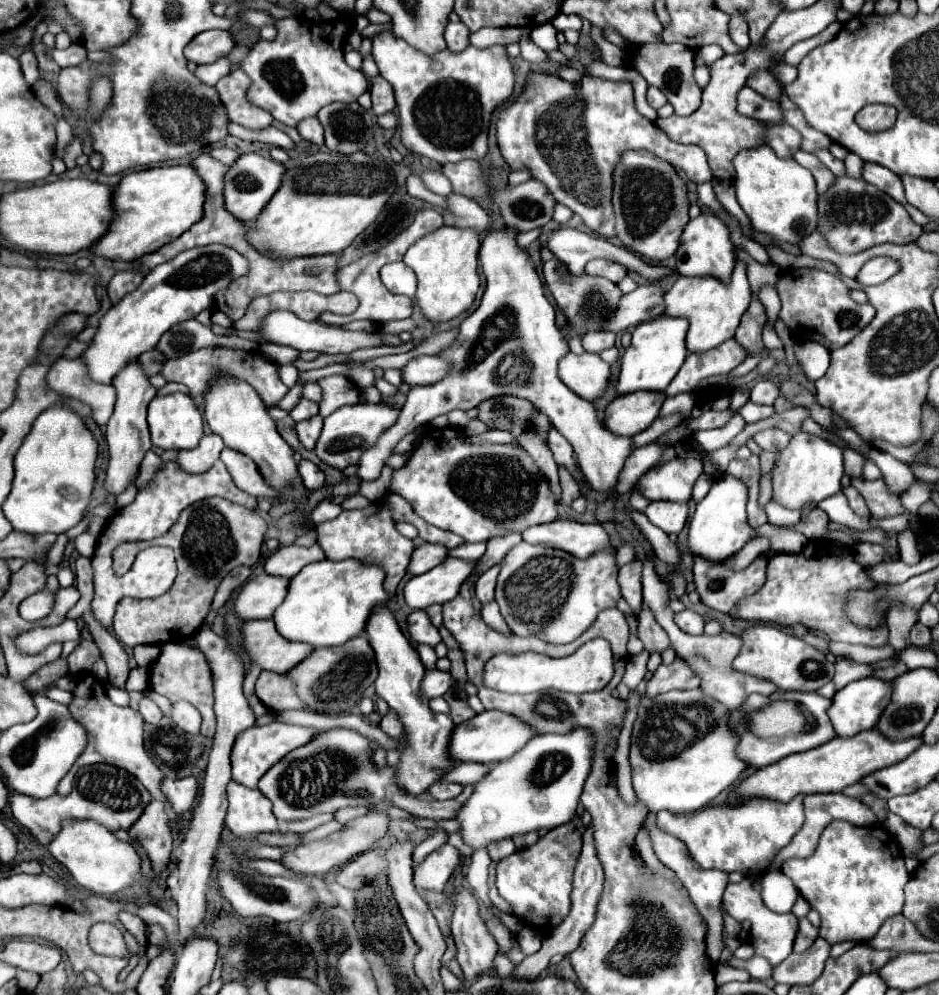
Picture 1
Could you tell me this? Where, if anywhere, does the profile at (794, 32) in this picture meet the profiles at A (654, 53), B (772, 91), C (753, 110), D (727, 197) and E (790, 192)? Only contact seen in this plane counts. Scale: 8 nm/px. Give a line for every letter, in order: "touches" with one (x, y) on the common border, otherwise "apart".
A: touches (696, 109)
B: touches (754, 73)
C: touches (743, 114)
D: touches (723, 179)
E: touches (738, 152)

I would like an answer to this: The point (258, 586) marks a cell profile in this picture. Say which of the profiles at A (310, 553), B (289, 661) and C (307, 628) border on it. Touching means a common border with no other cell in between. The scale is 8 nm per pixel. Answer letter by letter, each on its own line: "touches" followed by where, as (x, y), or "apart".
A: touches (277, 575)
B: touches (258, 618)
C: touches (284, 599)

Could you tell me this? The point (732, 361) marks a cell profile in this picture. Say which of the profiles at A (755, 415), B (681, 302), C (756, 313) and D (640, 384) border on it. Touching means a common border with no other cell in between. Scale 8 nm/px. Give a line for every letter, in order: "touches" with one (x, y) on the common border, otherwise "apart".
A: apart
B: touches (711, 348)
C: touches (741, 345)
D: touches (677, 372)

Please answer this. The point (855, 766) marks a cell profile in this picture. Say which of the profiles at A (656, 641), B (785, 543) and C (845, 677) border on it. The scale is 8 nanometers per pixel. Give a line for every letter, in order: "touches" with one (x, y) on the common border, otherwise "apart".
A: apart
B: apart
C: apart

